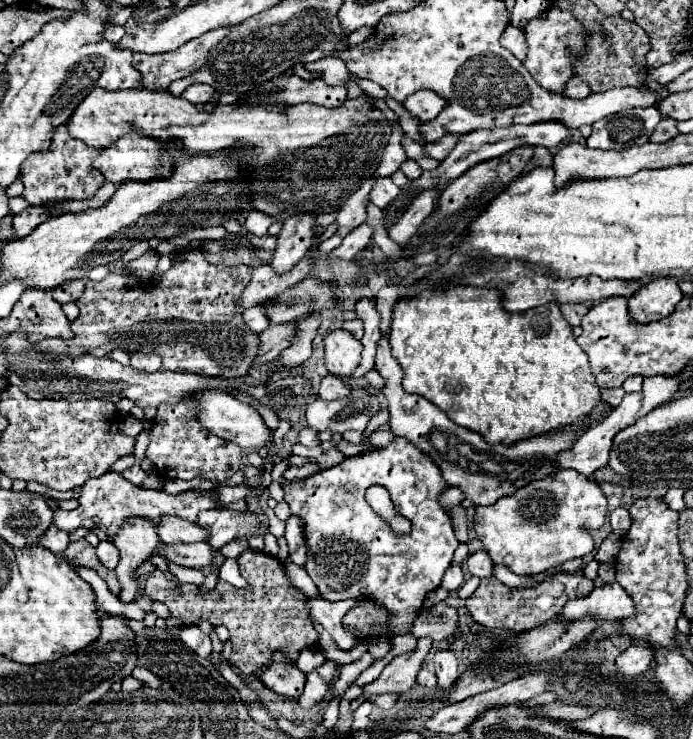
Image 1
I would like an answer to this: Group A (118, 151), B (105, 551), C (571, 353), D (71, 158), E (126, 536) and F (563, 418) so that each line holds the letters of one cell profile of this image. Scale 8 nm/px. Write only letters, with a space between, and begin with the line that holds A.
A
B
C F
D
E

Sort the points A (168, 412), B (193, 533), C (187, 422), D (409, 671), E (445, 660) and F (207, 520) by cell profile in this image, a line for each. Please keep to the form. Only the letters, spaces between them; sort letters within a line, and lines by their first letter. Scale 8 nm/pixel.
A C
B
D
E
F

